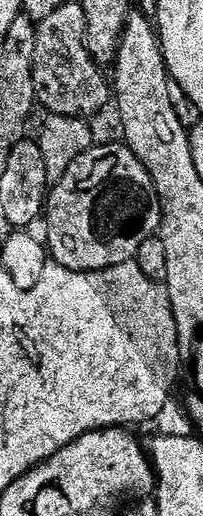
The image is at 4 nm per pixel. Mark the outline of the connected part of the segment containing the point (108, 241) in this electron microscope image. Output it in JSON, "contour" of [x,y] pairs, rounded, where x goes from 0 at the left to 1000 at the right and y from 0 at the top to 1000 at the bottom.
{"contour":[[[606,275],[512,277],[458,281],[429,293],[384,302],[345,320],[345,328],[325,328],[325,335],[251,364],[246,376],[227,388],[227,426],[236,424],[236,463],[227,461],[227,477],[246,488],[251,500],[310,514],[350,525],[512,525],[532,517],[576,517],[606,510],[645,510],[670,500],[680,483],[700,483],[700,467],[754,461],[788,446],[788,386],[768,380],[759,366],[759,351],[739,343],[739,335],[700,320],[700,312],[680,312],[680,304],[660,304],[660,297]]]}

